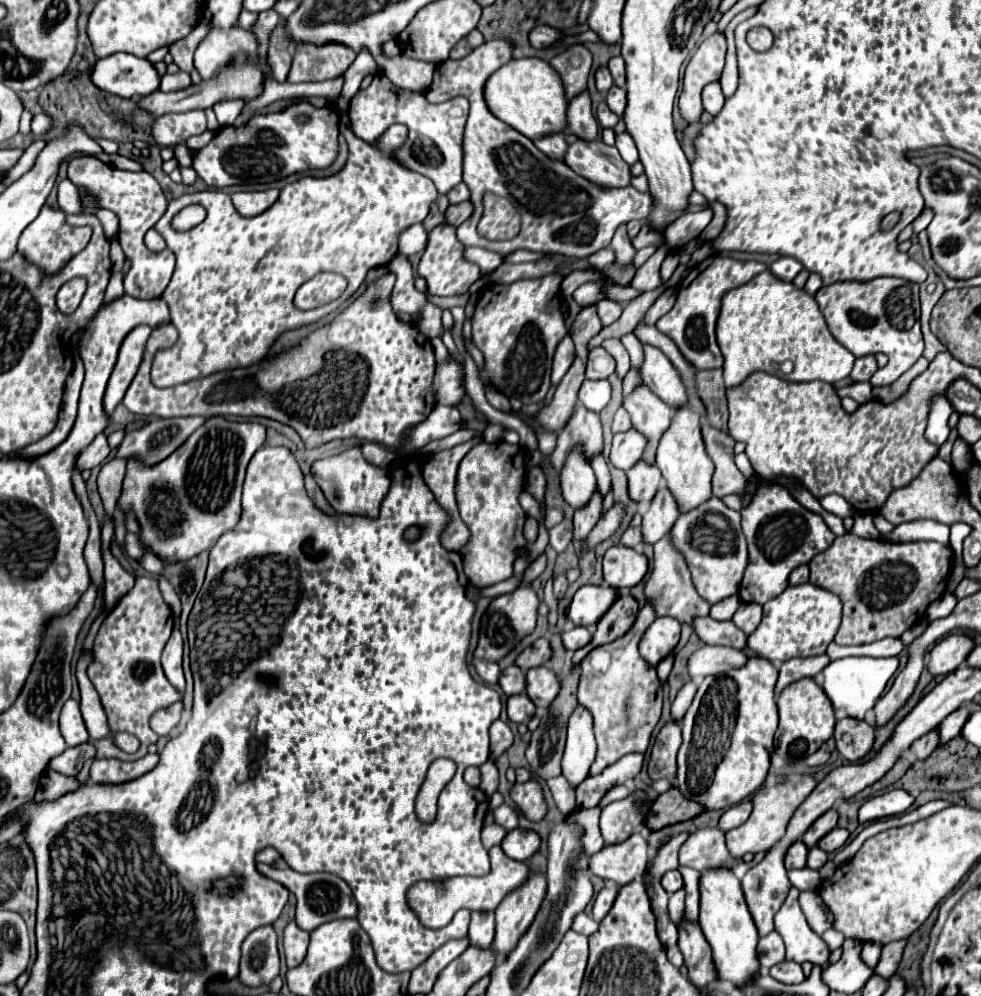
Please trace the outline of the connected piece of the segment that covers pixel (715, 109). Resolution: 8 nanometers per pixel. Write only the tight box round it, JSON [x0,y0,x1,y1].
[702,82,725,116]

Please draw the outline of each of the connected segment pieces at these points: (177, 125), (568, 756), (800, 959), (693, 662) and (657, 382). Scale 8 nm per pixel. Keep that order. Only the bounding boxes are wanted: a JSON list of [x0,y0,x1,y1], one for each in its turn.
[[152,110,206,146],[562,706,596,788],[774,888,830,970],[688,646,748,680],[642,344,688,410]]

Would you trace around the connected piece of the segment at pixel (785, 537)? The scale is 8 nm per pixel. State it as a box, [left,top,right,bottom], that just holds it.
[740,484,836,606]

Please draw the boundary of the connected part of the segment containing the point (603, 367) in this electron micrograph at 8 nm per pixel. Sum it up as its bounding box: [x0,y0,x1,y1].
[586,346,614,378]

